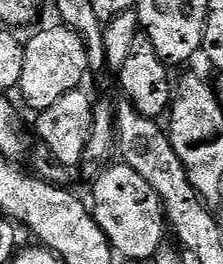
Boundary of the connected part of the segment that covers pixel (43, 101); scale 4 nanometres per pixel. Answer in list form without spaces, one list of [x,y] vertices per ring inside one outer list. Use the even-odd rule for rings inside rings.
[[[54,25],[39,31],[25,43],[25,66],[21,72],[18,94],[23,94],[23,99],[32,107],[35,113],[49,109],[56,101],[61,101],[65,93],[73,93],[84,86],[83,78],[89,75],[87,65],[87,50],[83,39],[76,31],[68,27]]]

